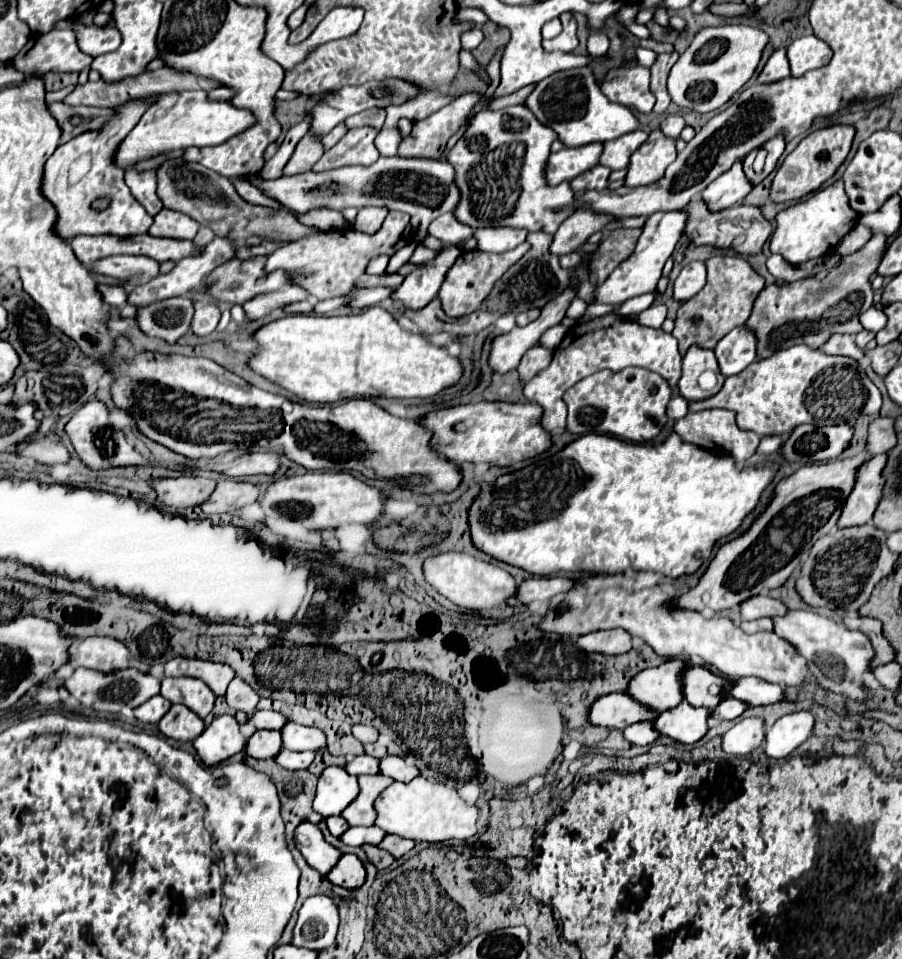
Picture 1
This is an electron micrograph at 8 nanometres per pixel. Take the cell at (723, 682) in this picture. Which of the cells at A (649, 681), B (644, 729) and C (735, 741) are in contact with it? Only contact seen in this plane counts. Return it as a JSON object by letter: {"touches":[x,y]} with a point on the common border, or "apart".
{"A":{"touches":[682,682]},"B":"apart","C":"apart"}

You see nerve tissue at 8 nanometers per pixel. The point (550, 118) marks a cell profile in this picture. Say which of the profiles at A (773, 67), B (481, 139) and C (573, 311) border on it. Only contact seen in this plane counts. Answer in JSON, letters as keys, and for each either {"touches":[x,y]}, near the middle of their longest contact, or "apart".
{"A":"apart","B":{"touches":[541,122]},"C":"apart"}

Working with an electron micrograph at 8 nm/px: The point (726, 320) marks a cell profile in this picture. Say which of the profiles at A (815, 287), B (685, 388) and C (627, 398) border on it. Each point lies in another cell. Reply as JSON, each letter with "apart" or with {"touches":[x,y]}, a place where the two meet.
{"A":{"touches":[753,303]},"B":{"touches":[697,346]},"C":"apart"}

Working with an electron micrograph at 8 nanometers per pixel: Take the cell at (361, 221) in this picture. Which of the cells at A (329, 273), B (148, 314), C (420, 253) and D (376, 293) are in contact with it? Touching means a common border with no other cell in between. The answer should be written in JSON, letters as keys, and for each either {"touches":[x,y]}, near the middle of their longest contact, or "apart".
{"A":{"touches":[368,232]},"B":"apart","C":"apart","D":"apart"}

